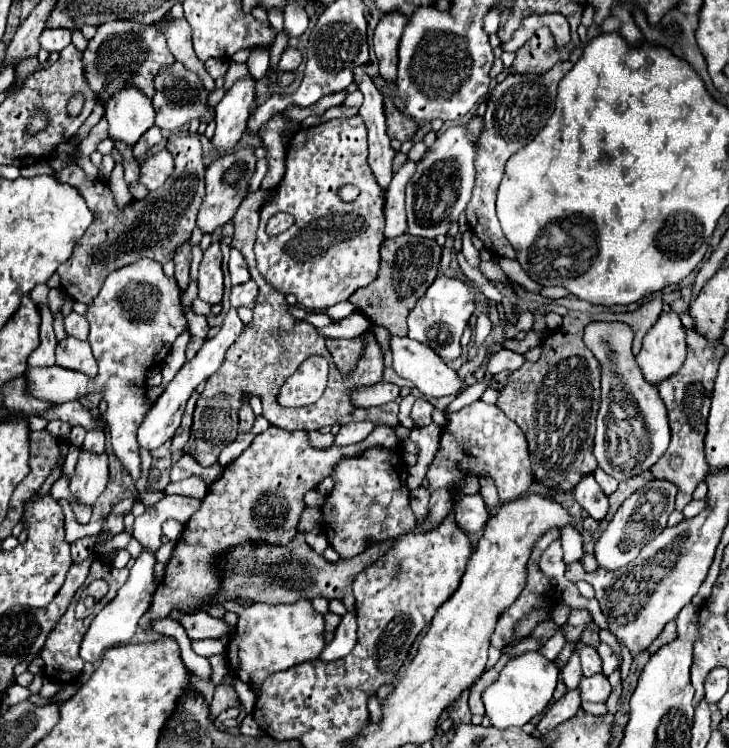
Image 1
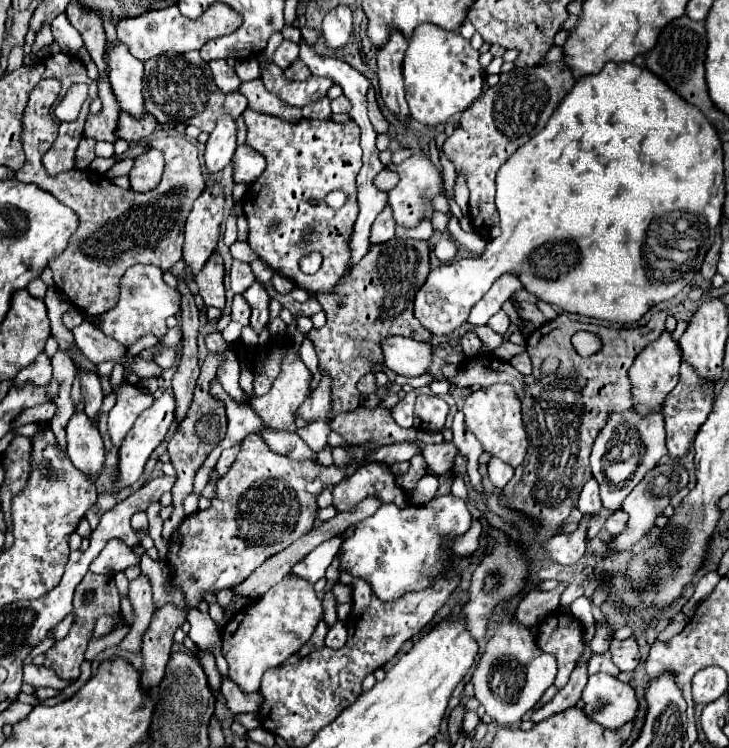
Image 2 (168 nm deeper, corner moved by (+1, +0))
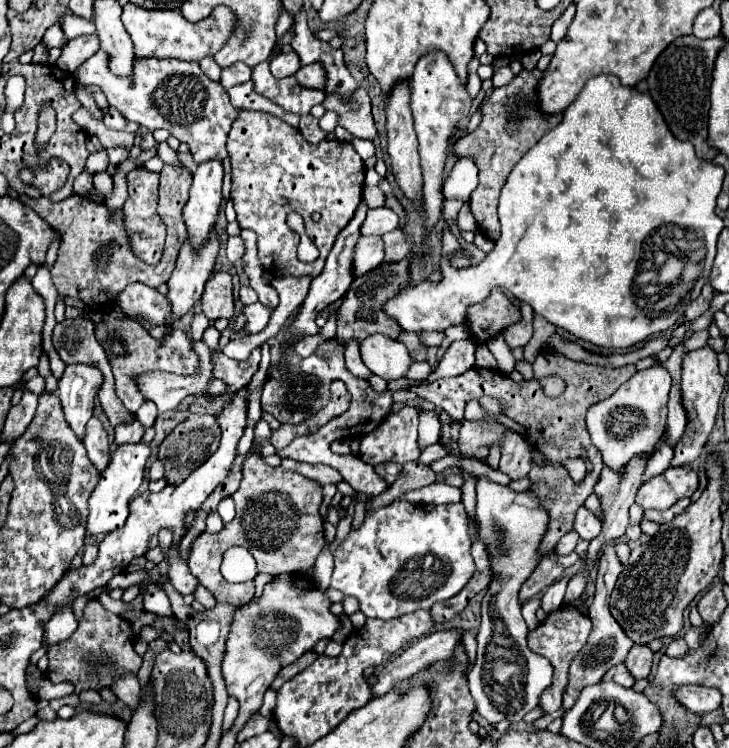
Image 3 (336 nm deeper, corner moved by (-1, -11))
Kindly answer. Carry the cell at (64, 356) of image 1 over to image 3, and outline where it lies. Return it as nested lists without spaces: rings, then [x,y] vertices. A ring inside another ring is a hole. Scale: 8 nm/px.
[[[93,416],[89,424],[85,426],[85,436],[83,436],[83,446],[89,454],[89,460],[93,466],[103,472],[109,462],[111,462],[111,452],[109,452],[109,442],[107,442],[107,432],[103,430],[101,422]]]

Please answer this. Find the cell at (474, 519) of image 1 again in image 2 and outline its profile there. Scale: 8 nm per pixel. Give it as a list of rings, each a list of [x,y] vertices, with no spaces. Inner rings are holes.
[[[445,495],[445,497],[435,497],[425,505],[409,505],[407,509],[397,509],[395,505],[381,505],[379,511],[373,517],[367,517],[365,521],[357,523],[355,533],[343,541],[341,545],[341,569],[357,575],[357,577],[365,577],[365,581],[371,583],[373,593],[381,599],[381,601],[393,601],[399,599],[401,595],[409,593],[409,591],[421,591],[427,585],[431,585],[433,577],[439,573],[441,565],[447,561],[445,555],[449,555],[451,551],[437,551],[437,533],[439,535],[449,535],[449,537],[457,537],[463,535],[469,527],[471,527],[471,513],[467,511],[465,503],[461,499],[457,499],[455,495]]]

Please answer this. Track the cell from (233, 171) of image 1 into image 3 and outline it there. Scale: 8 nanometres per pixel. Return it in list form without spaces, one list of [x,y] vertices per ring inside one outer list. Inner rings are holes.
[[[217,234],[211,236],[211,244],[207,244],[207,248],[203,248],[199,256],[191,252],[191,244],[183,244],[177,258],[177,266],[167,282],[169,286],[167,300],[171,304],[171,316],[165,322],[165,330],[167,330],[165,334],[169,334],[169,328],[173,326],[173,322],[183,318],[193,308],[193,304],[201,300],[205,282],[209,280],[213,272],[217,250],[219,250]]]

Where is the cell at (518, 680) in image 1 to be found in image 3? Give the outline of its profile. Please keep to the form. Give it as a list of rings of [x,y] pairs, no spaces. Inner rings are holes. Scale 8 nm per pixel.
[[[479,478],[475,520],[479,526],[479,540],[485,544],[485,550],[489,554],[493,578],[481,604],[477,658],[467,676],[469,690],[477,704],[477,712],[489,724],[497,724],[501,720],[517,724],[529,710],[539,704],[539,696],[543,688],[551,684],[553,676],[549,660],[533,654],[527,648],[529,630],[521,616],[521,606],[517,600],[519,588],[539,564],[537,548],[547,532],[549,514],[539,504],[539,498],[533,492],[519,494],[509,486]]]

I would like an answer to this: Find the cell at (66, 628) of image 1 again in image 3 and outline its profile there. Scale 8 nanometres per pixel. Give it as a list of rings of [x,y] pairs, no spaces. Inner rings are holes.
[[[93,598],[83,608],[83,618],[79,620],[77,630],[65,642],[47,648],[49,654],[47,676],[53,684],[61,680],[71,682],[75,686],[75,694],[89,688],[95,692],[103,688],[111,688],[115,678],[129,672],[135,674],[141,668],[143,658],[133,650],[133,642],[135,640],[129,620],[103,610],[99,600]]]

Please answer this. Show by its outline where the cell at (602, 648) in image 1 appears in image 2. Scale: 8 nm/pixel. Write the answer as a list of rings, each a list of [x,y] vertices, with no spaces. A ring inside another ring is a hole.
[[[629,637],[625,641],[611,639],[609,651],[611,651],[613,663],[621,671],[633,671],[637,667],[637,663],[639,663],[639,647],[637,647],[637,643],[635,643],[633,637]]]

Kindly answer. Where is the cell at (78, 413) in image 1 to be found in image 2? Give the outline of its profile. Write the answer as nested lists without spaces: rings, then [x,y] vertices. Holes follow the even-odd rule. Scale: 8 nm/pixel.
[[[45,403],[33,409],[23,409],[17,419],[13,421],[13,427],[23,427],[27,423],[51,423],[53,417],[57,415],[57,405],[55,403]]]

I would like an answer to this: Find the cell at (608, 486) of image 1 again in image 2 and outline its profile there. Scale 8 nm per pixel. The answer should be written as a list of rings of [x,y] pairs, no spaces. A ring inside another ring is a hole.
[[[591,477],[583,491],[581,491],[581,497],[579,497],[579,503],[577,503],[577,509],[581,513],[599,513],[601,509],[601,499],[599,499],[599,485],[597,481]]]

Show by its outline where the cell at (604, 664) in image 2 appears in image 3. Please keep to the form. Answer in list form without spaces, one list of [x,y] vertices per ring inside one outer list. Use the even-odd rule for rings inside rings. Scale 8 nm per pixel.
[[[623,664],[613,666],[613,668],[603,676],[603,680],[613,680],[613,682],[617,682],[617,684],[625,686],[625,688],[631,688],[631,686],[635,684],[635,678],[631,676],[631,672],[629,672]]]

